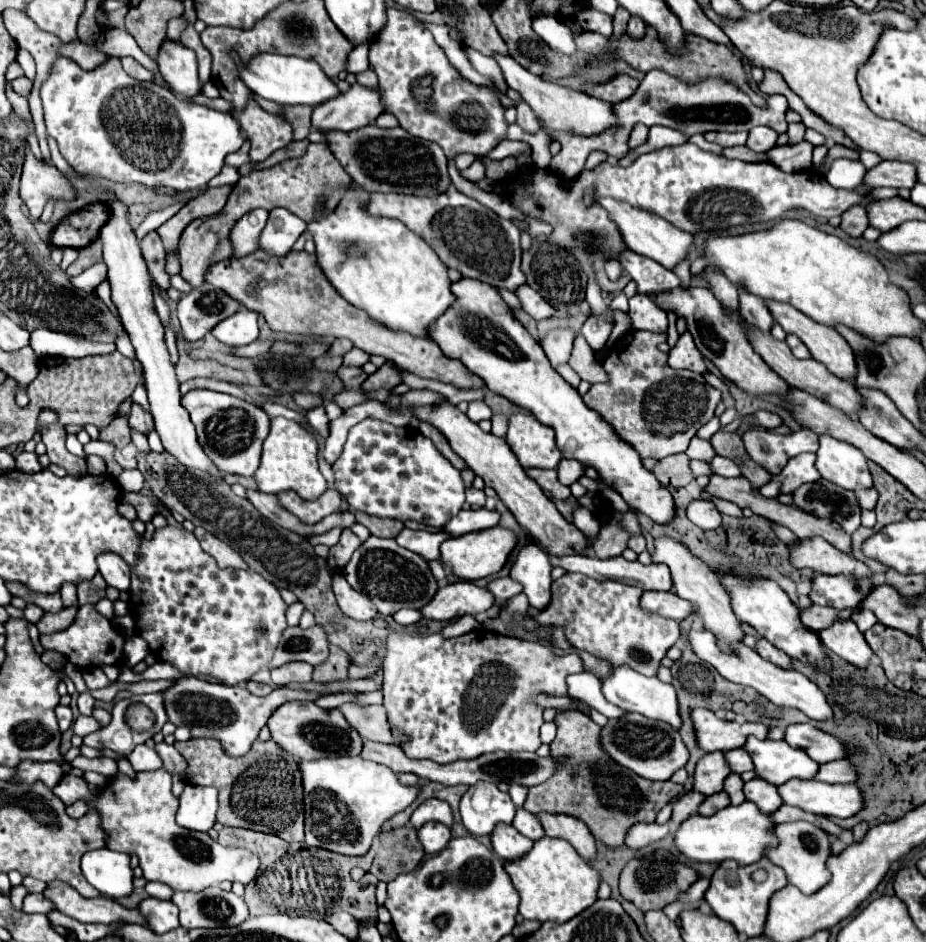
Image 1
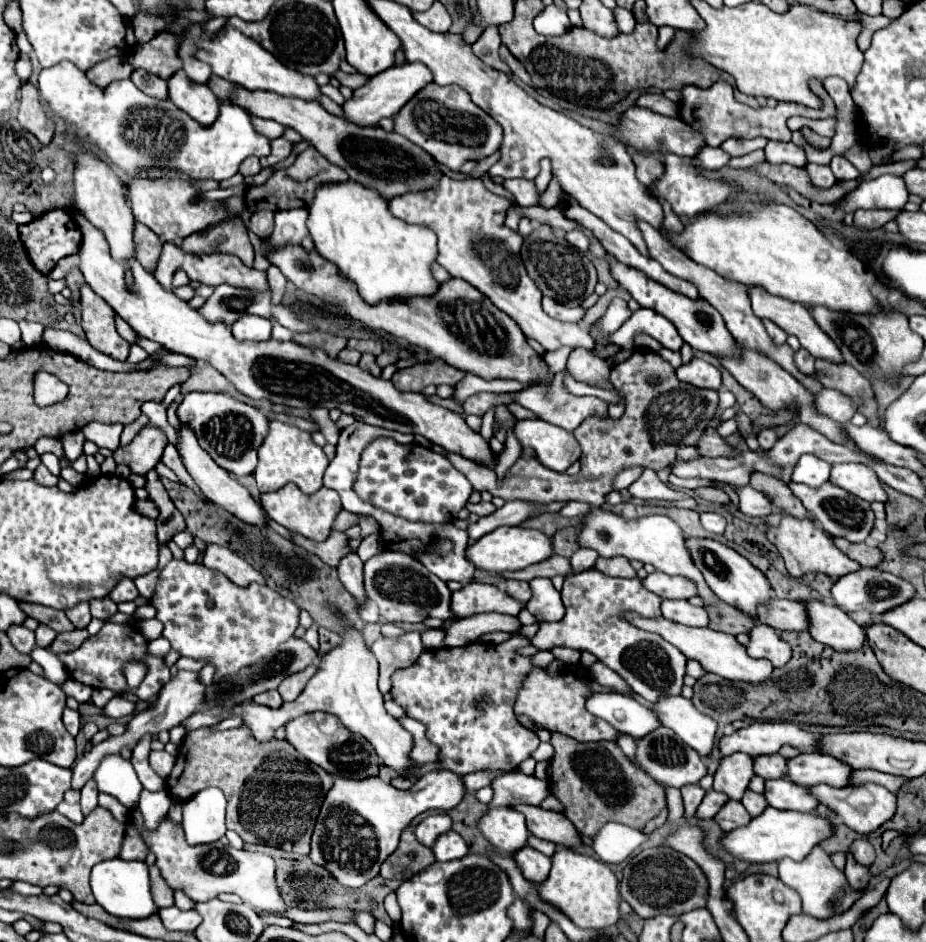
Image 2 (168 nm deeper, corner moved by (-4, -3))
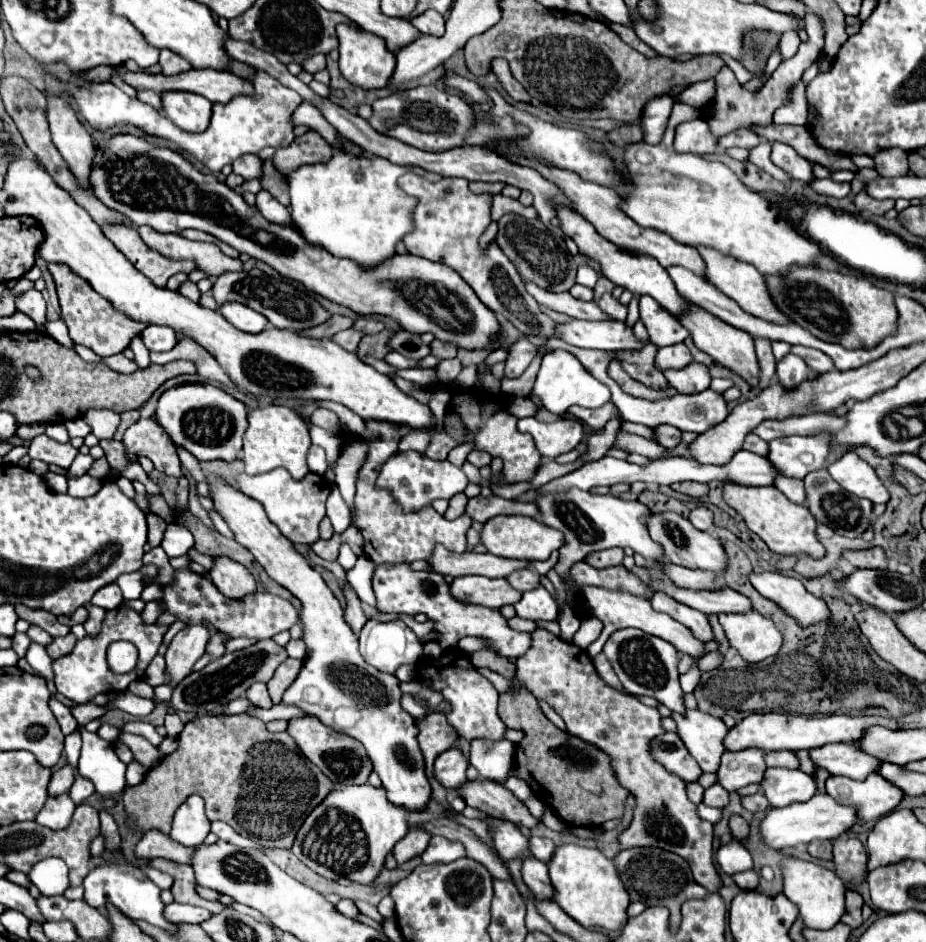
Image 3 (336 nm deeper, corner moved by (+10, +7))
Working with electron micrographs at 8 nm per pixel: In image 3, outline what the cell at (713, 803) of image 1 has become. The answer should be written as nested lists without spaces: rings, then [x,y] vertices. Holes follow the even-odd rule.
[[[732,816],[730,818],[730,828],[732,828],[734,840],[738,840],[738,842],[744,842],[748,838],[748,834],[750,834],[748,822],[744,818],[740,818],[740,816]]]

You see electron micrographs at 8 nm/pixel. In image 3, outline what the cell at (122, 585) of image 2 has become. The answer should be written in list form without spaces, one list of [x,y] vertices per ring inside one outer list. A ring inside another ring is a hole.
[[[108,584],[108,586],[100,588],[100,592],[94,594],[92,600],[90,600],[90,604],[100,606],[100,608],[104,608],[104,610],[118,608],[122,602],[124,602],[124,598],[122,598],[122,592],[120,592],[118,584]]]

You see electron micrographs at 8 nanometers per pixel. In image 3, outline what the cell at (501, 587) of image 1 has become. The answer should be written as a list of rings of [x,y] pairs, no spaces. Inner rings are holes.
[[[524,568],[524,570],[516,570],[508,576],[508,582],[520,590],[520,592],[526,592],[526,590],[532,590],[532,588],[538,588],[540,586],[540,576],[530,570],[530,568]]]

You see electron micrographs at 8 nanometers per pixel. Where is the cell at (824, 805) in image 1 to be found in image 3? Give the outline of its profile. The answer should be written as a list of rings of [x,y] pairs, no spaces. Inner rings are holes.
[[[870,774],[866,780],[852,780],[844,776],[830,776],[826,792],[840,804],[858,808],[862,820],[876,820],[892,812],[906,796],[898,786],[880,774]]]

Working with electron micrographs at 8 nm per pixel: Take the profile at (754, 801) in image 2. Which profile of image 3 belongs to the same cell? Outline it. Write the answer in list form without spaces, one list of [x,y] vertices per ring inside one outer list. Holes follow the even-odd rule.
[[[758,792],[754,796],[742,798],[742,806],[746,810],[750,810],[750,812],[766,812],[770,808],[770,802],[768,802],[768,798],[764,798],[762,792]]]

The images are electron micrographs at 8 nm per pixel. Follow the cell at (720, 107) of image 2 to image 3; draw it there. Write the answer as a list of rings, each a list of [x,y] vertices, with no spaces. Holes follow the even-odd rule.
[[[810,12],[806,14],[806,32],[808,32],[808,40],[800,44],[798,54],[796,54],[794,58],[790,58],[790,60],[784,60],[784,62],[778,66],[778,70],[772,74],[772,78],[770,78],[770,80],[762,86],[762,90],[756,92],[756,94],[744,90],[744,88],[738,84],[734,72],[732,72],[728,66],[724,66],[724,68],[716,74],[716,78],[714,78],[714,80],[716,80],[716,98],[714,98],[714,102],[712,102],[712,118],[708,120],[710,130],[712,130],[714,136],[724,136],[724,134],[728,134],[728,132],[732,132],[732,130],[736,130],[736,128],[750,128],[750,126],[754,126],[754,124],[762,124],[762,126],[772,124],[772,114],[774,114],[774,110],[780,108],[780,106],[784,106],[784,104],[788,104],[788,92],[790,92],[792,86],[802,78],[804,70],[806,70],[814,60],[818,60],[818,54],[820,54],[820,50],[822,50],[822,46],[824,46],[824,28],[822,28],[822,22],[820,22],[814,14],[810,14]]]

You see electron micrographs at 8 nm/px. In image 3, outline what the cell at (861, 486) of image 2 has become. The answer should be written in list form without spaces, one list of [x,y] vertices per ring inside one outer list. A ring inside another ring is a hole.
[[[848,452],[840,460],[828,464],[830,476],[848,492],[868,498],[874,504],[886,504],[890,494],[884,488],[882,480],[874,472],[872,466],[868,466],[858,454]]]

